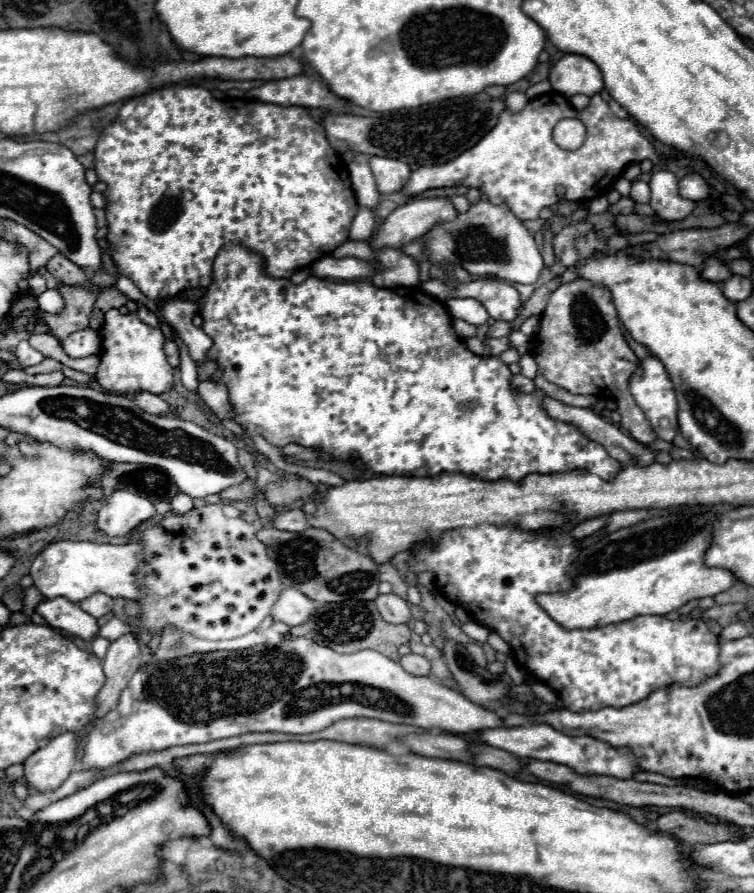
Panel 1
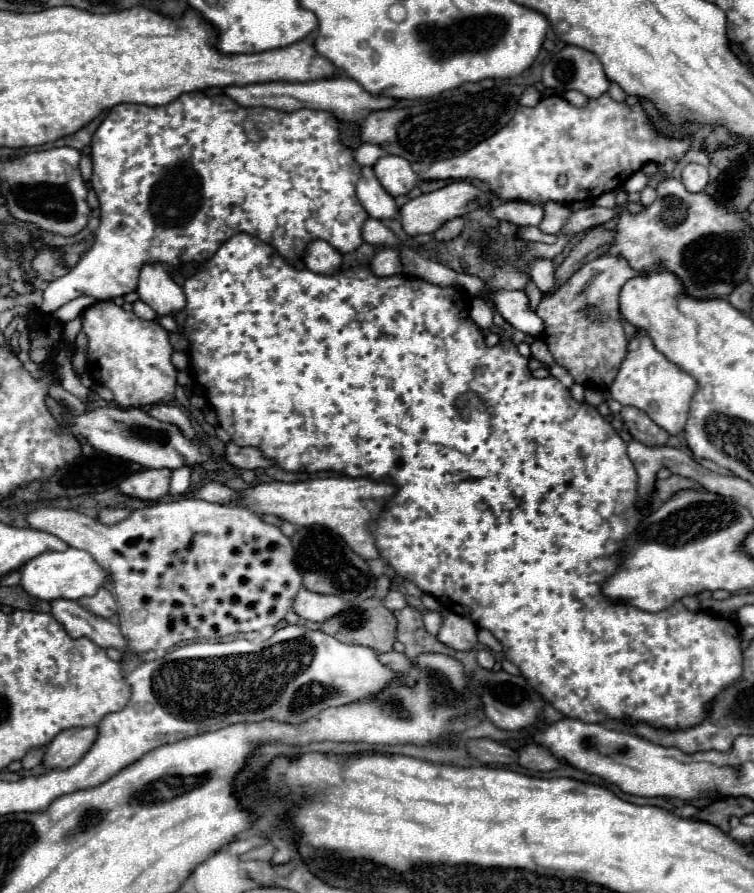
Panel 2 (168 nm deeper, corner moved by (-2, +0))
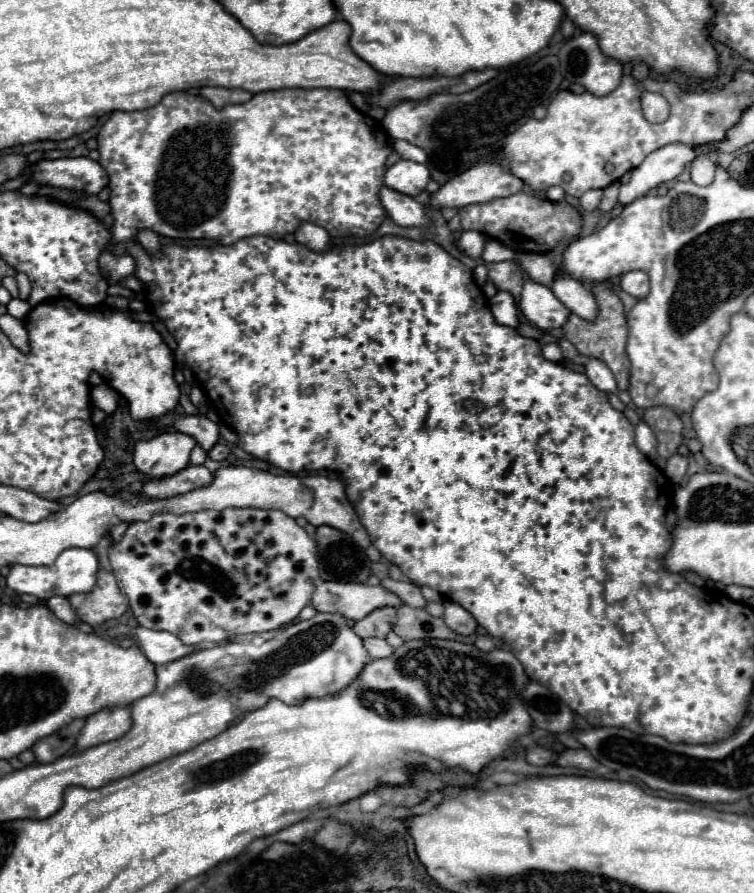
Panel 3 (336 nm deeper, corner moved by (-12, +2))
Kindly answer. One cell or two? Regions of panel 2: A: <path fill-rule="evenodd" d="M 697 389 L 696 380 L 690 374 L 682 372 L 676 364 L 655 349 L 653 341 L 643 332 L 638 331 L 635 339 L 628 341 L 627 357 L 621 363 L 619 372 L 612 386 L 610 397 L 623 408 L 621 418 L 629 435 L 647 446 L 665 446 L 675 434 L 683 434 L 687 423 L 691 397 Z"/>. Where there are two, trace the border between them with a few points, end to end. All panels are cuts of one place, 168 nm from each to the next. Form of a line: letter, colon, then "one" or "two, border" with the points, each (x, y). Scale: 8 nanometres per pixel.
A: two, border (635, 408), (642, 409), (671, 438)

